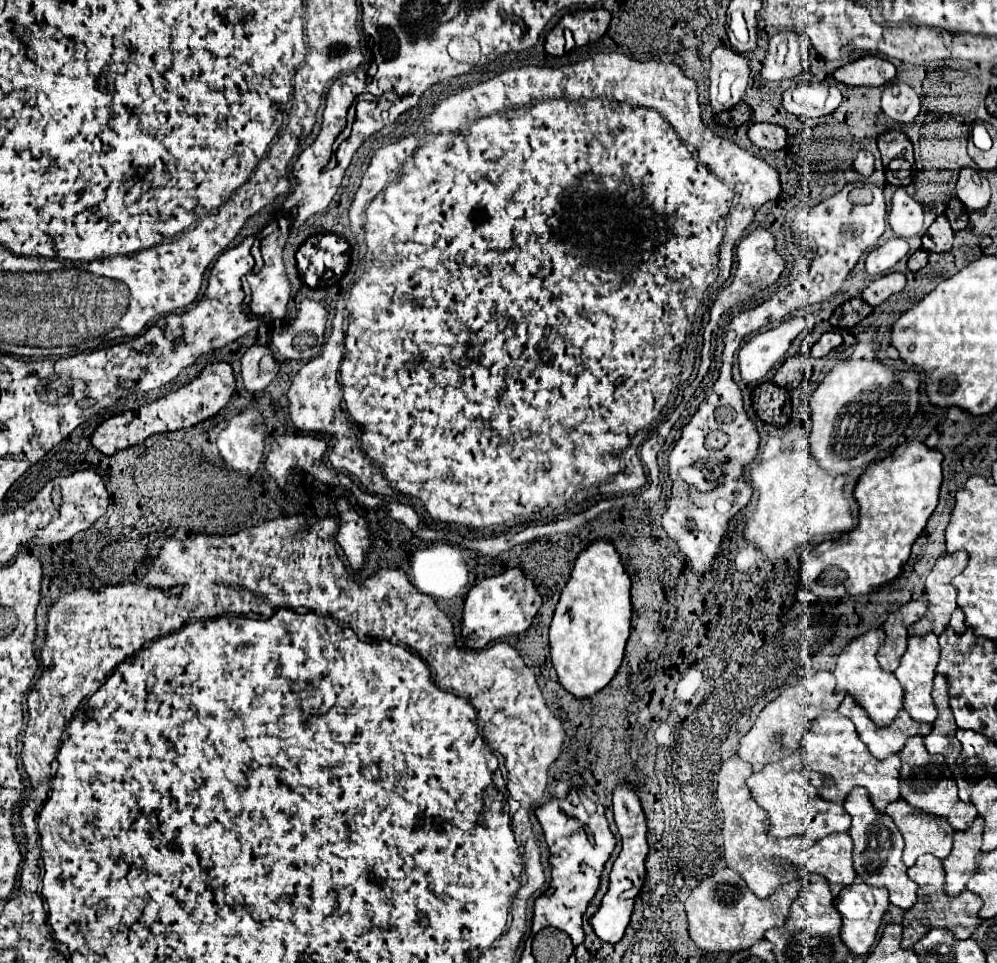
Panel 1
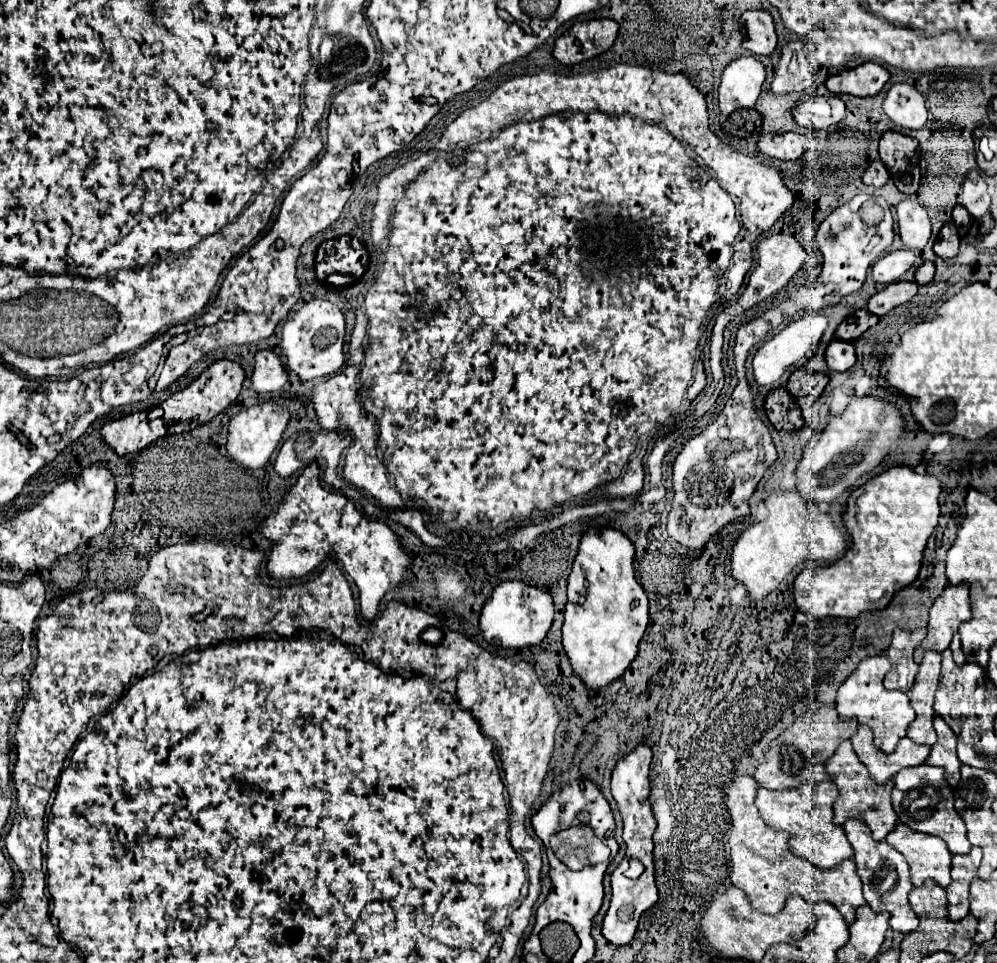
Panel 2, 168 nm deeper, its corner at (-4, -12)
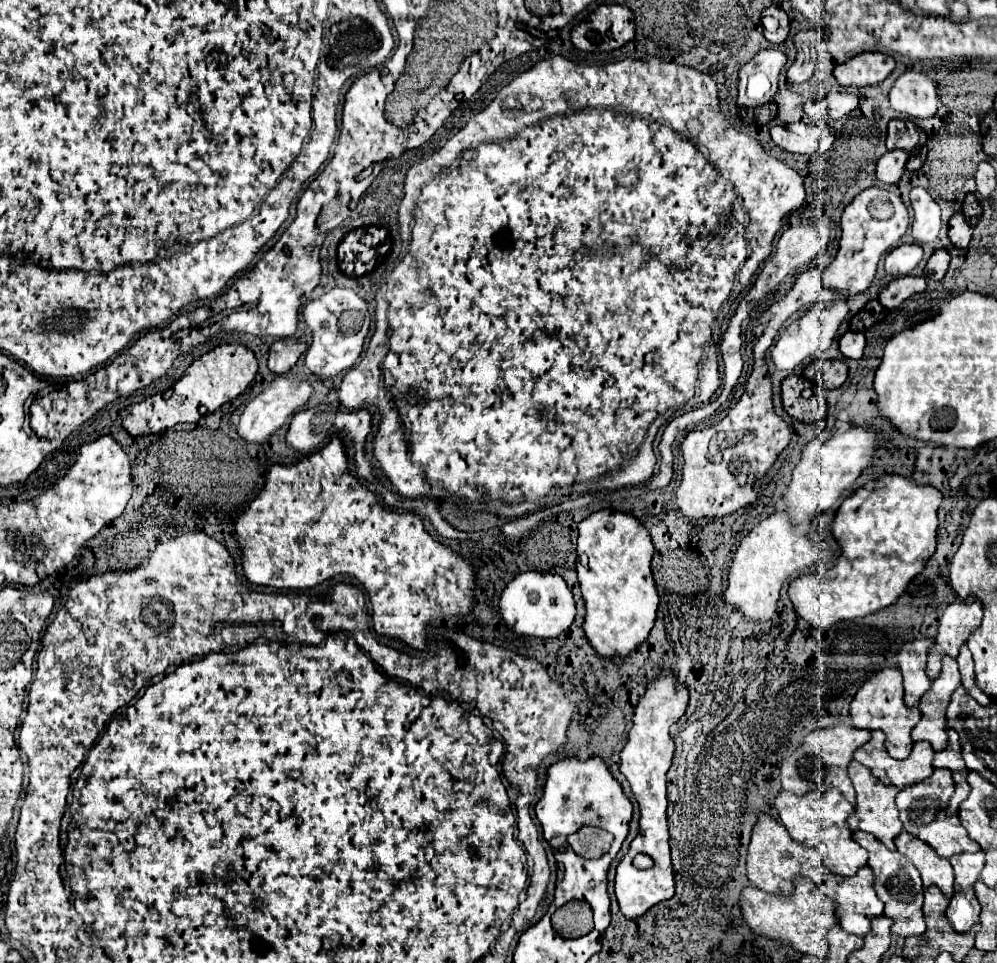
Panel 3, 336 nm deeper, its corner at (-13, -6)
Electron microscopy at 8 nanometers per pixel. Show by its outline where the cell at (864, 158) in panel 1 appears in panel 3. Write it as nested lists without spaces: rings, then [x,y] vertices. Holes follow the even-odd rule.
[[[906,150],[886,152],[876,164],[876,178],[884,184],[896,184],[904,172],[910,154]]]

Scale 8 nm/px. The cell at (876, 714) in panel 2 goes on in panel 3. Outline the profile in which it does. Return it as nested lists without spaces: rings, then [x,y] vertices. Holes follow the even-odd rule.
[[[884,668],[878,670],[864,686],[856,692],[856,698],[850,702],[850,722],[856,728],[868,728],[876,730],[880,728],[886,734],[886,750],[892,758],[904,760],[908,758],[912,750],[912,738],[910,730],[920,722],[920,710],[916,706],[906,706],[904,700],[904,690],[902,690],[902,674],[898,668]]]

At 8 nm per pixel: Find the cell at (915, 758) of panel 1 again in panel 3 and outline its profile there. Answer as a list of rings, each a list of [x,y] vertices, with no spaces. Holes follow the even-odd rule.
[[[934,768],[934,772],[924,782],[916,782],[916,786],[906,786],[904,790],[898,792],[896,806],[900,810],[900,820],[904,824],[904,830],[910,834],[916,834],[920,840],[930,844],[944,858],[950,858],[960,852],[978,852],[980,846],[976,846],[976,842],[972,842],[968,838],[958,814],[950,816],[946,806],[942,806],[950,800],[950,790],[940,796],[940,786],[954,786],[950,770]],[[940,798],[942,798],[942,802],[940,802]]]

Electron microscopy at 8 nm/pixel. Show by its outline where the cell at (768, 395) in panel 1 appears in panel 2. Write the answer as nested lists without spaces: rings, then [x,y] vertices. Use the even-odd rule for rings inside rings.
[[[777,388],[767,394],[765,410],[777,430],[799,430],[805,426],[803,408],[785,388]]]

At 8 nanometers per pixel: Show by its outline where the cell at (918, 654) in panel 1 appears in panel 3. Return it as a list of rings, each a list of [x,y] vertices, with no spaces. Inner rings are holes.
[[[942,656],[942,672],[936,680],[932,680],[932,686],[924,698],[920,698],[918,708],[922,712],[922,720],[912,730],[912,740],[920,742],[926,740],[932,744],[932,748],[944,750],[946,746],[946,706],[950,702],[952,692],[960,686],[960,672],[958,662],[952,656]]]

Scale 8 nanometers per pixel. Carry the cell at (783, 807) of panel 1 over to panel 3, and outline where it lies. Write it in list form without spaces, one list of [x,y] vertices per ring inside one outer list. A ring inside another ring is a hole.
[[[828,788],[824,792],[808,792],[802,796],[782,790],[776,798],[776,810],[780,822],[786,826],[786,830],[796,842],[808,844],[822,854],[822,868],[832,870],[840,876],[852,876],[858,868],[866,866],[868,852],[864,852],[864,848],[852,840],[852,830],[846,824],[846,818],[852,812],[852,804],[842,796],[838,788]]]

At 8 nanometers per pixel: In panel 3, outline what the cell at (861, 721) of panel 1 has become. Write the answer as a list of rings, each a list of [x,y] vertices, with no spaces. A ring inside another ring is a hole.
[[[874,730],[870,742],[860,746],[860,750],[856,750],[854,758],[860,764],[868,766],[872,770],[872,774],[878,776],[884,784],[892,784],[902,790],[904,786],[924,780],[924,778],[928,778],[928,774],[932,774],[934,750],[932,750],[932,746],[928,746],[928,742],[914,742],[912,752],[906,760],[894,760],[884,750],[882,732]]]

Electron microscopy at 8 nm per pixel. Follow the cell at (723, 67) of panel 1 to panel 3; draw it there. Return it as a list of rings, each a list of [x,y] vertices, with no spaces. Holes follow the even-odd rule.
[[[778,48],[760,50],[738,72],[738,106],[760,106],[772,100],[778,90],[778,74],[786,64]]]

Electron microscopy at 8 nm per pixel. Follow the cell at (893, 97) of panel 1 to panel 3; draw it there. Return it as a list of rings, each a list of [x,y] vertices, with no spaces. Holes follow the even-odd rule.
[[[906,72],[890,90],[890,106],[914,118],[930,118],[938,110],[936,86],[924,74]]]

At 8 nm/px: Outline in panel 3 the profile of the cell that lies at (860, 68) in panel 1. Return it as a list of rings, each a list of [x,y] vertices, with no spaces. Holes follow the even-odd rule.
[[[864,52],[864,54],[854,56],[852,60],[836,66],[834,78],[842,86],[858,86],[858,88],[874,86],[874,84],[884,82],[892,74],[894,66],[896,66],[896,62],[888,54]]]

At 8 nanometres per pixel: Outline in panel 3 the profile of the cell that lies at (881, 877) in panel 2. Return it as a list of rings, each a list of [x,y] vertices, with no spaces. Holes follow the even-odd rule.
[[[854,832],[852,838],[862,848],[866,848],[868,854],[870,854],[868,866],[874,872],[874,890],[876,890],[878,898],[884,902],[884,914],[894,920],[892,932],[896,936],[904,936],[904,938],[924,934],[924,930],[926,930],[924,916],[922,916],[922,894],[924,894],[924,886],[922,886],[922,880],[920,880],[920,872],[898,850],[892,852],[892,850],[884,848],[884,844],[880,844],[878,838],[872,838],[872,834]]]

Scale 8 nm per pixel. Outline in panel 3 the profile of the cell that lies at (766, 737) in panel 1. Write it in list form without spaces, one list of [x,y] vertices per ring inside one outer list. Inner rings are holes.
[[[828,726],[822,730],[814,730],[804,738],[800,748],[796,748],[780,766],[780,780],[782,788],[794,794],[806,794],[812,790],[828,790],[832,786],[842,788],[846,798],[854,804],[854,790],[850,786],[846,766],[852,760],[854,750],[868,742],[870,730],[856,730],[852,726]]]

